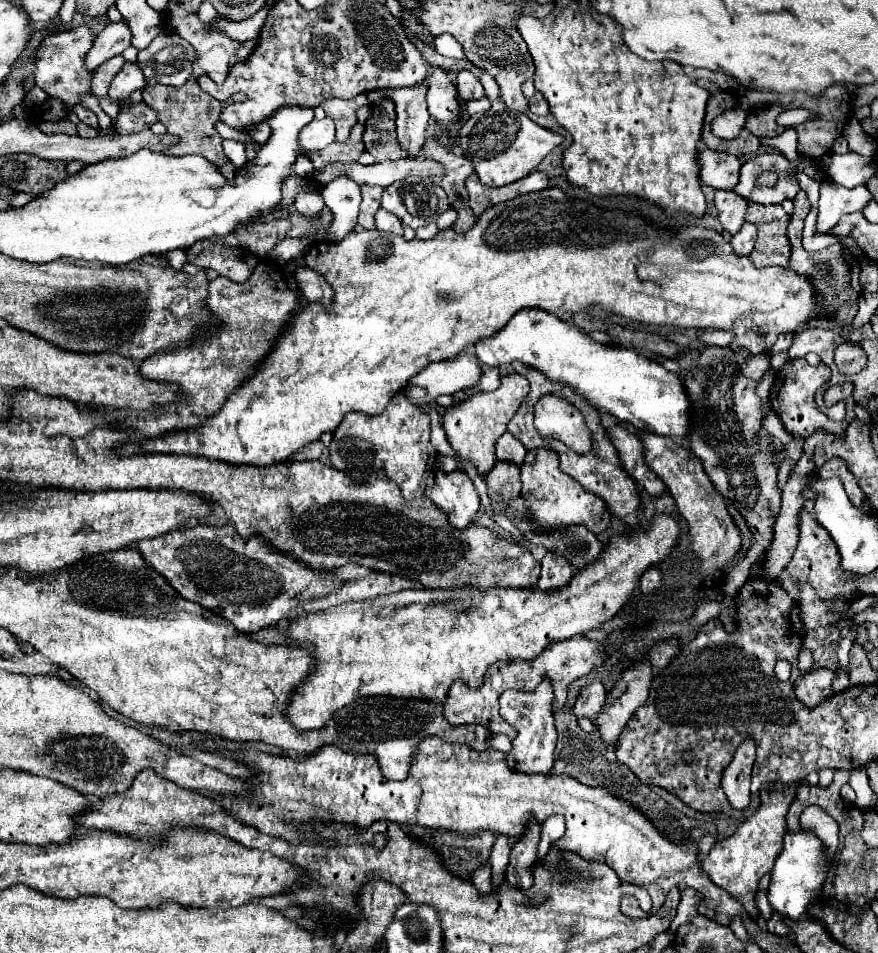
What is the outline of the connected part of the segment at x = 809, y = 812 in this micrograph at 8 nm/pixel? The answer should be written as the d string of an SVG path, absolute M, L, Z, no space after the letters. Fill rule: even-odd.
M806 807L800 815L800 825L802 829L814 831L826 845L828 855L834 857L836 849L838 849L838 837L836 837L836 821L824 811L824 809L816 809L816 807Z

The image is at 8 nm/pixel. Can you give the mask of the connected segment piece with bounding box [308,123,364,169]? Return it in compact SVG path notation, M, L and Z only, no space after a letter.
M356 123L352 127L352 133L348 141L344 143L330 143L326 149L320 151L310 151L310 159L314 163L314 169L322 169L330 161L358 161L360 155L364 153L364 143L362 143L362 133L364 125Z

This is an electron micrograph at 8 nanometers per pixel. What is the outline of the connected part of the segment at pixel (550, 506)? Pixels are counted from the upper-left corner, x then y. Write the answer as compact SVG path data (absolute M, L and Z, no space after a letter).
M550 449L528 451L526 461L520 467L520 479L522 479L520 497L528 503L530 509L528 513L532 523L536 523L536 527L562 529L570 525L584 525L594 534L599 534L610 527L612 515L606 503L595 494L584 491L578 481L560 471L560 461L556 451Z

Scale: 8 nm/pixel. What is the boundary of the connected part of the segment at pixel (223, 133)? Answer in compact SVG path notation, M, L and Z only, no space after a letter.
M218 121L218 123L216 123L216 131L220 133L220 137L222 137L222 139L236 139L236 141L246 139L242 133L236 133L232 127L228 127L228 125L226 125L226 123L222 123L222 121Z

